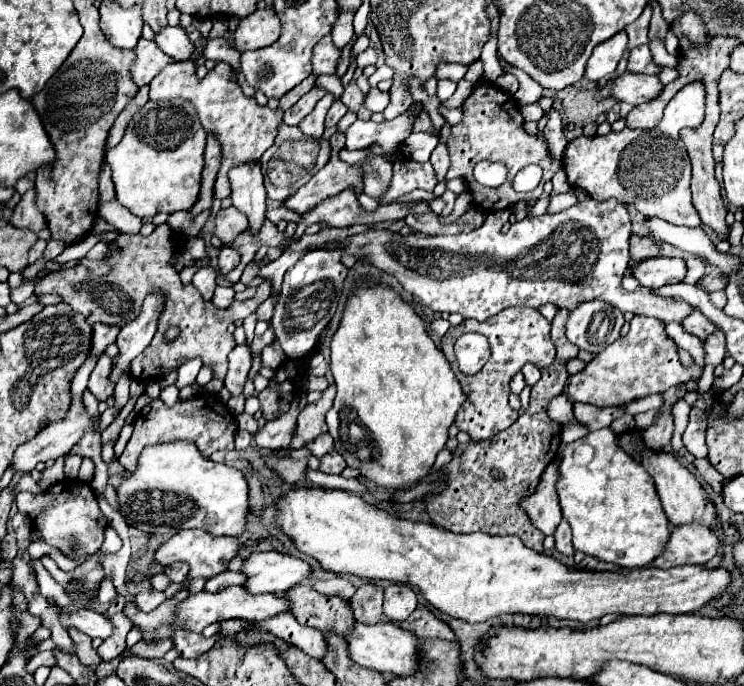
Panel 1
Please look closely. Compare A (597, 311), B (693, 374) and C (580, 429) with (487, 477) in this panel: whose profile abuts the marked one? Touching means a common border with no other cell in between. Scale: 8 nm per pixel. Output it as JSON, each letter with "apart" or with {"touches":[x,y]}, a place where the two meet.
{"A":{"touches":[566,336]},"B":{"touches":[550,415]},"C":{"touches":[560,435]}}

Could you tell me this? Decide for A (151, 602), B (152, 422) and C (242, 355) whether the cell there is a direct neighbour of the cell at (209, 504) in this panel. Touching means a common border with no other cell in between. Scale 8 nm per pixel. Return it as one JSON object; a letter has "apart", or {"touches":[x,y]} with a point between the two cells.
{"A":"apart","B":{"touches":[168,442]},"C":"apart"}

